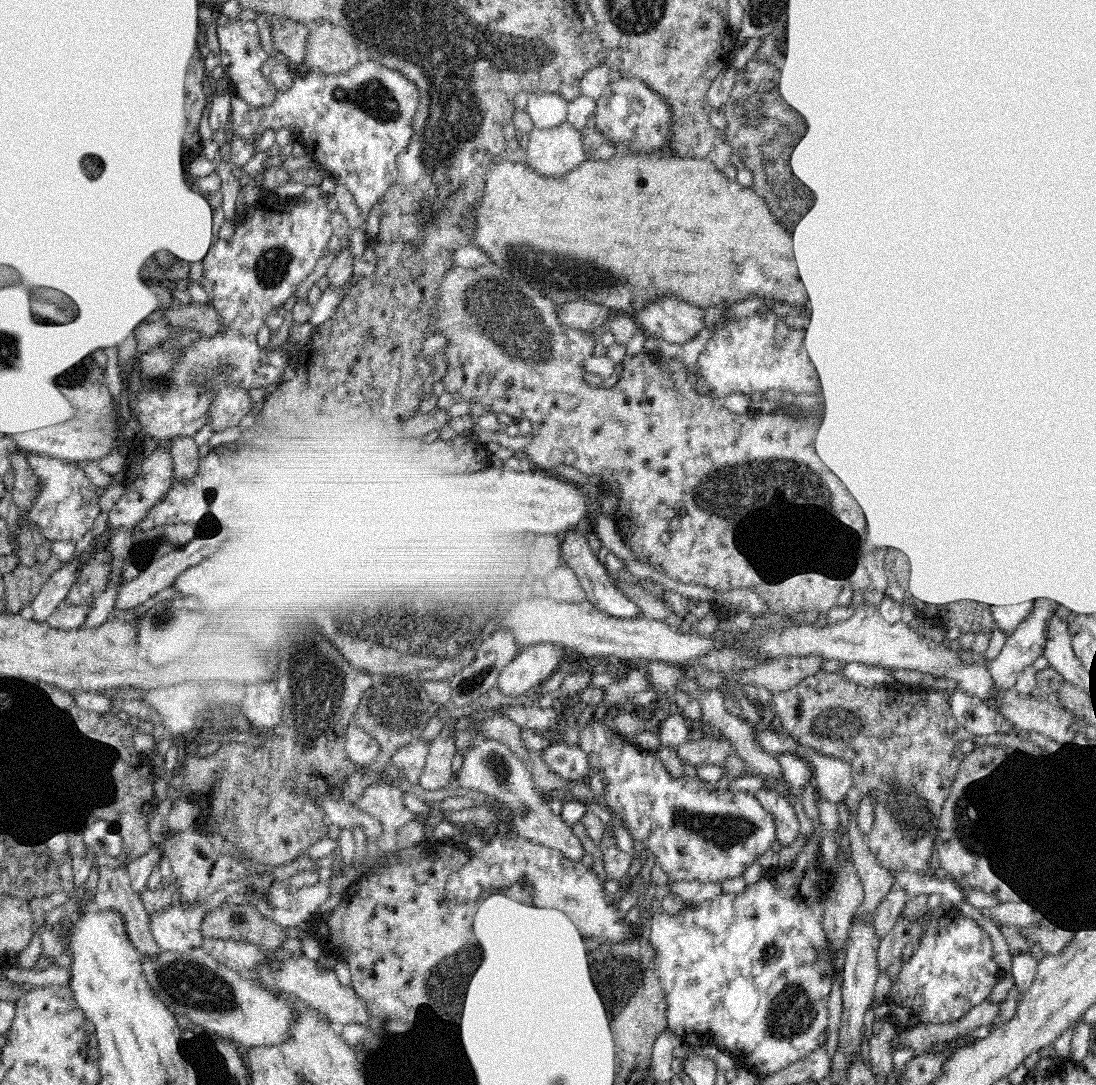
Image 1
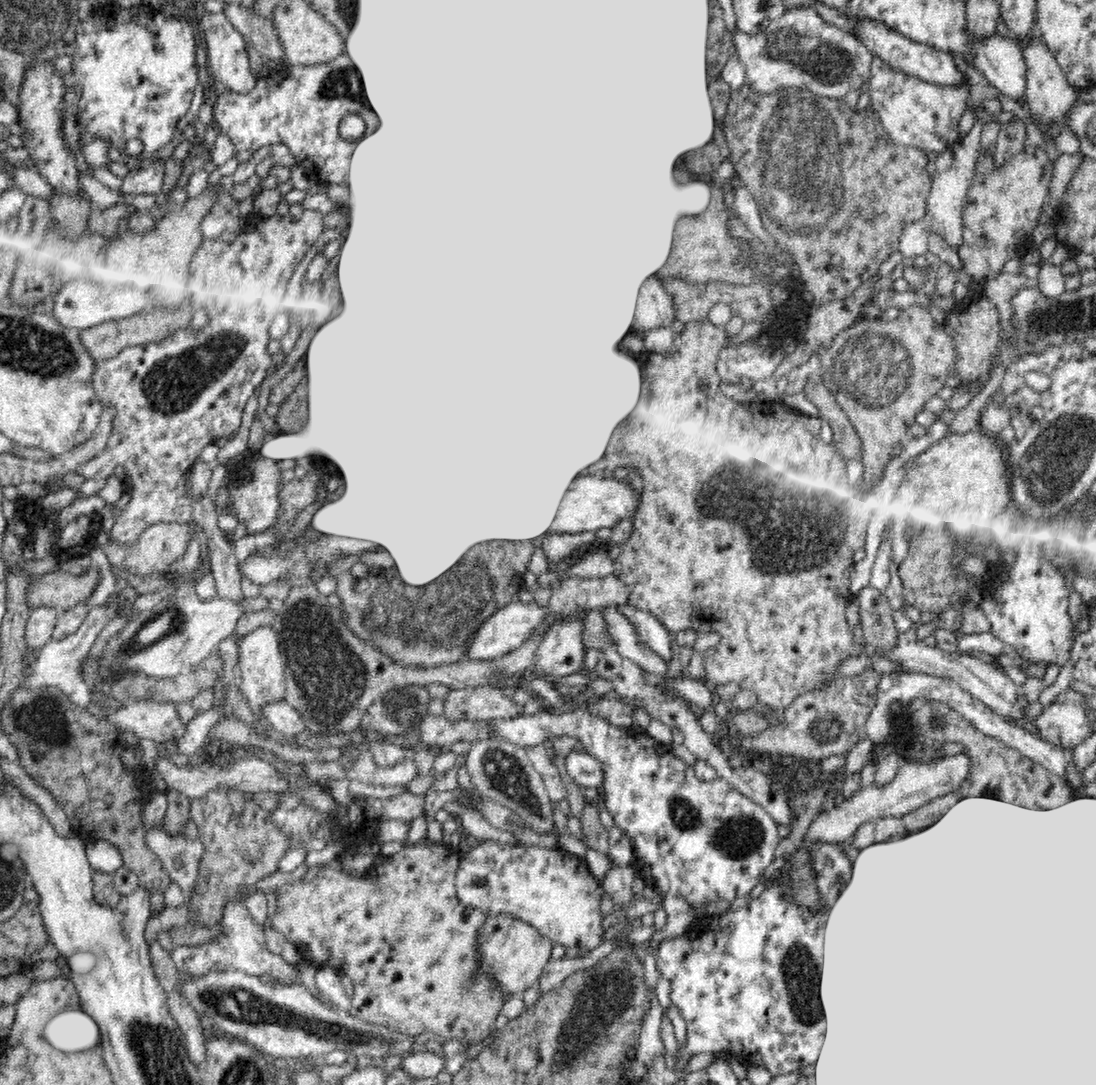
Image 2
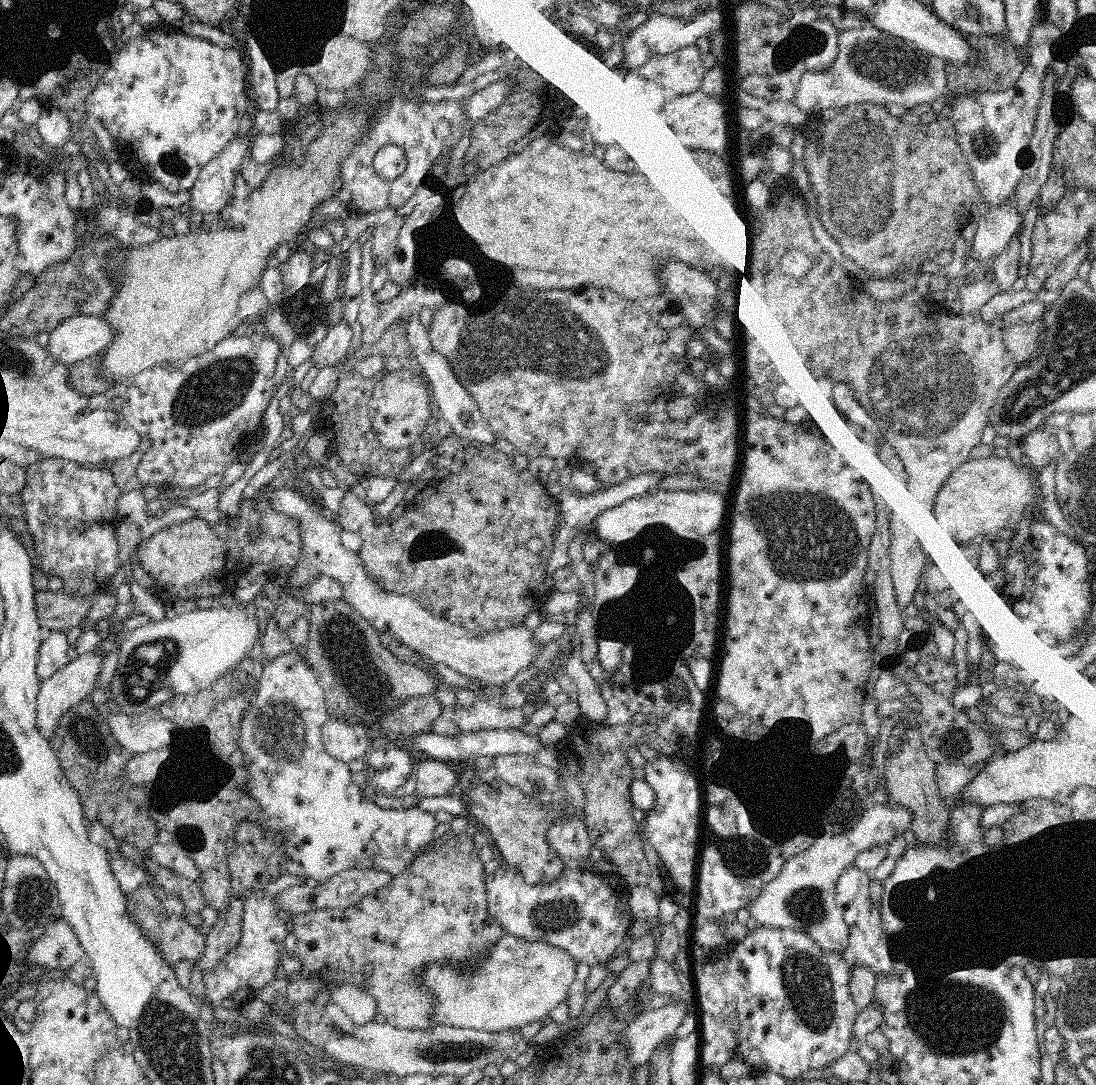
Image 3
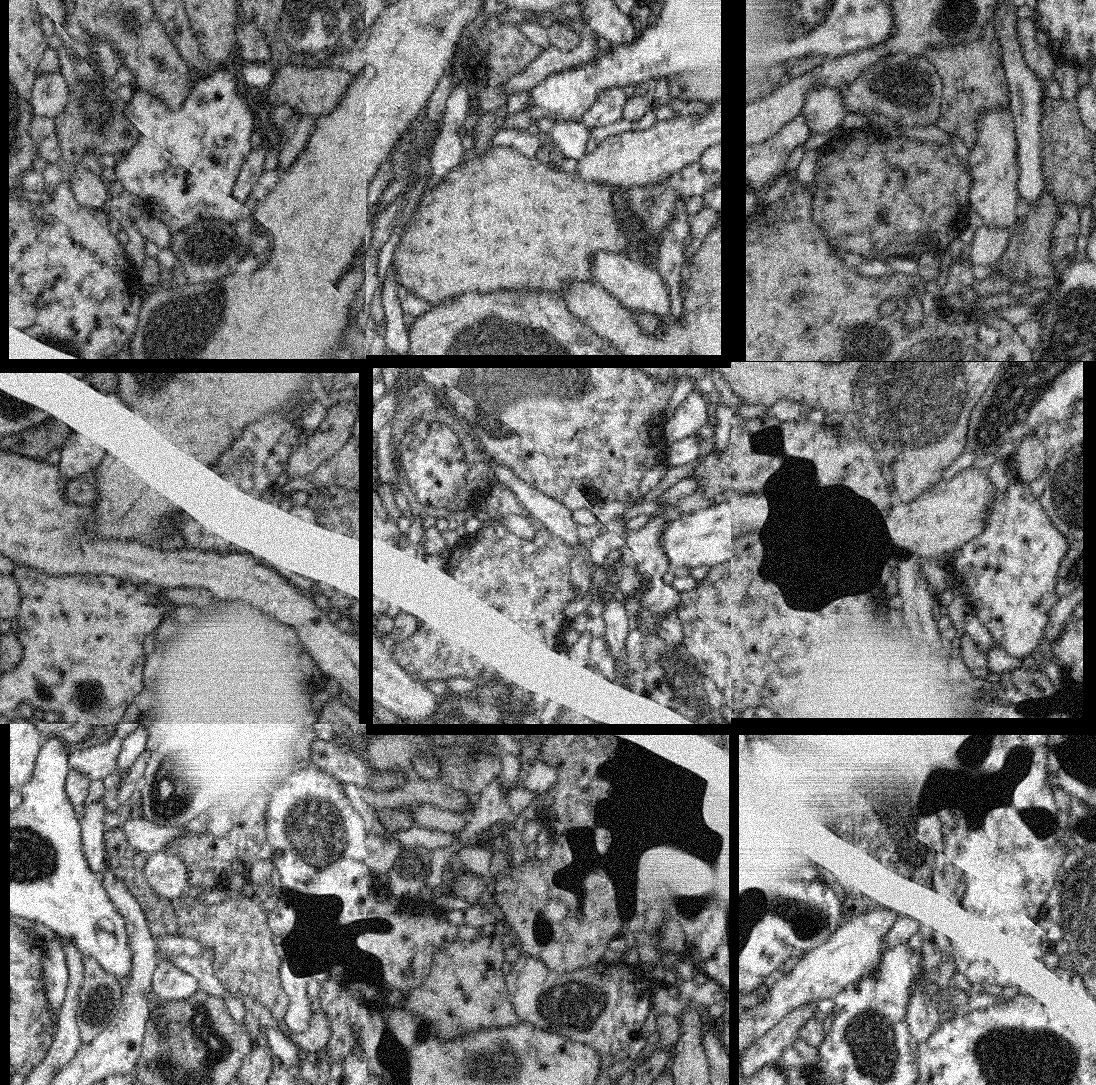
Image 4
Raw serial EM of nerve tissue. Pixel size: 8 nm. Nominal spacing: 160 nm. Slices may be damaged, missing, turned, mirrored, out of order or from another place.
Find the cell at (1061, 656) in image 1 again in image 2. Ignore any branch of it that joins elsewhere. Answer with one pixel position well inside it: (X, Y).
(1031, 616)

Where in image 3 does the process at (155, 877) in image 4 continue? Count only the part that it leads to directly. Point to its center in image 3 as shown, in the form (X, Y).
(141, 769)

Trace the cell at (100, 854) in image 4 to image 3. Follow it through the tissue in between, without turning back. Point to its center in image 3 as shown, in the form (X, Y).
(78, 678)

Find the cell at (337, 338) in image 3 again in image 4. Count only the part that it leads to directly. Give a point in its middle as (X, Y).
(337, 429)

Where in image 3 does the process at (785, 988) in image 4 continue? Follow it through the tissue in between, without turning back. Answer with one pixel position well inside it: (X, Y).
(803, 899)

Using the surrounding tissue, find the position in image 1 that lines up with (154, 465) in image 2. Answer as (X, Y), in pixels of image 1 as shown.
(146, 462)

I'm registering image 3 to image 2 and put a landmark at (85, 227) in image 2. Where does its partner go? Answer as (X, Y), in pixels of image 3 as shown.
(121, 251)

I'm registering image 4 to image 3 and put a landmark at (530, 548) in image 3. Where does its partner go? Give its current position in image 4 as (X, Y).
(570, 593)

